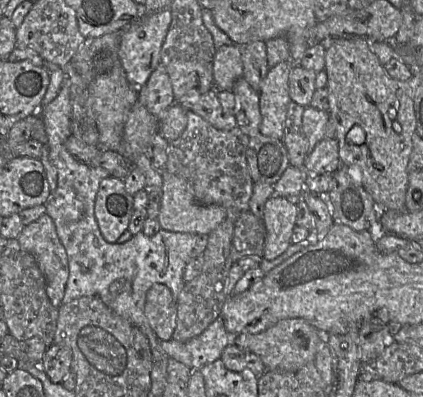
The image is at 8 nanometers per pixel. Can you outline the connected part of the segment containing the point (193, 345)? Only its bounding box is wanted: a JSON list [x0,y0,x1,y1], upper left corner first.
[160,315,236,370]

